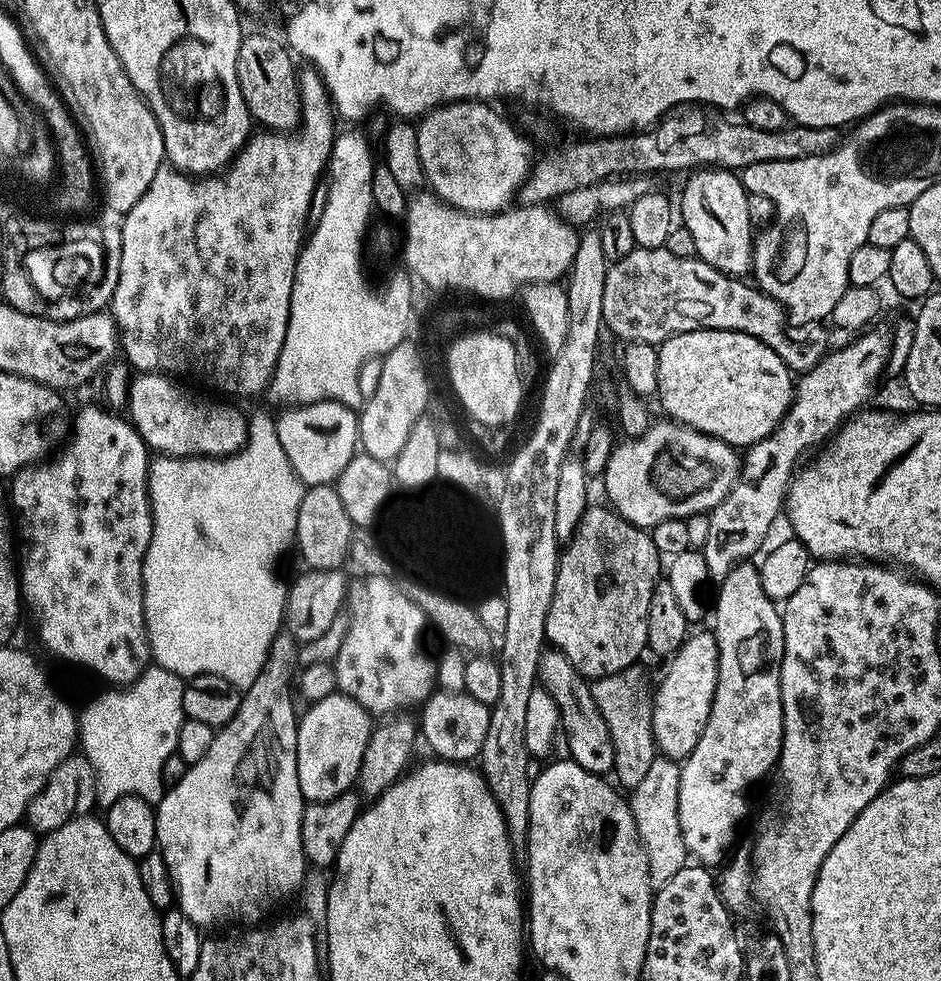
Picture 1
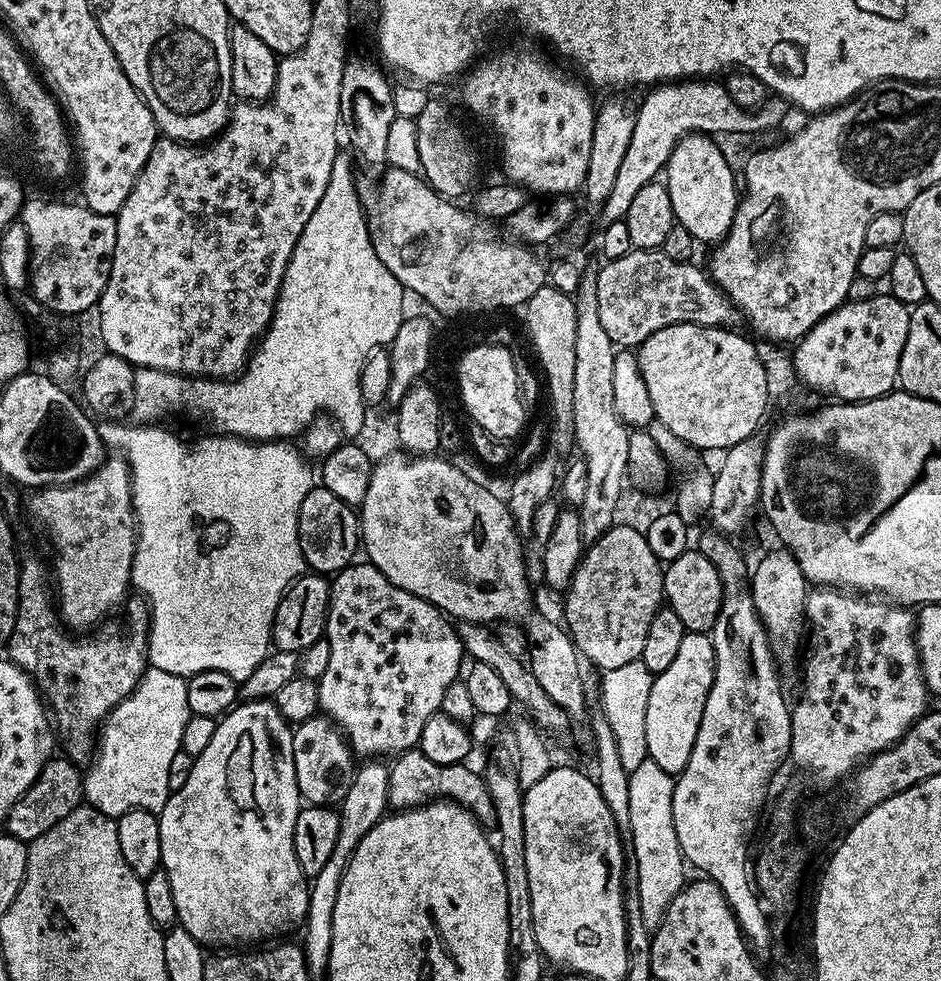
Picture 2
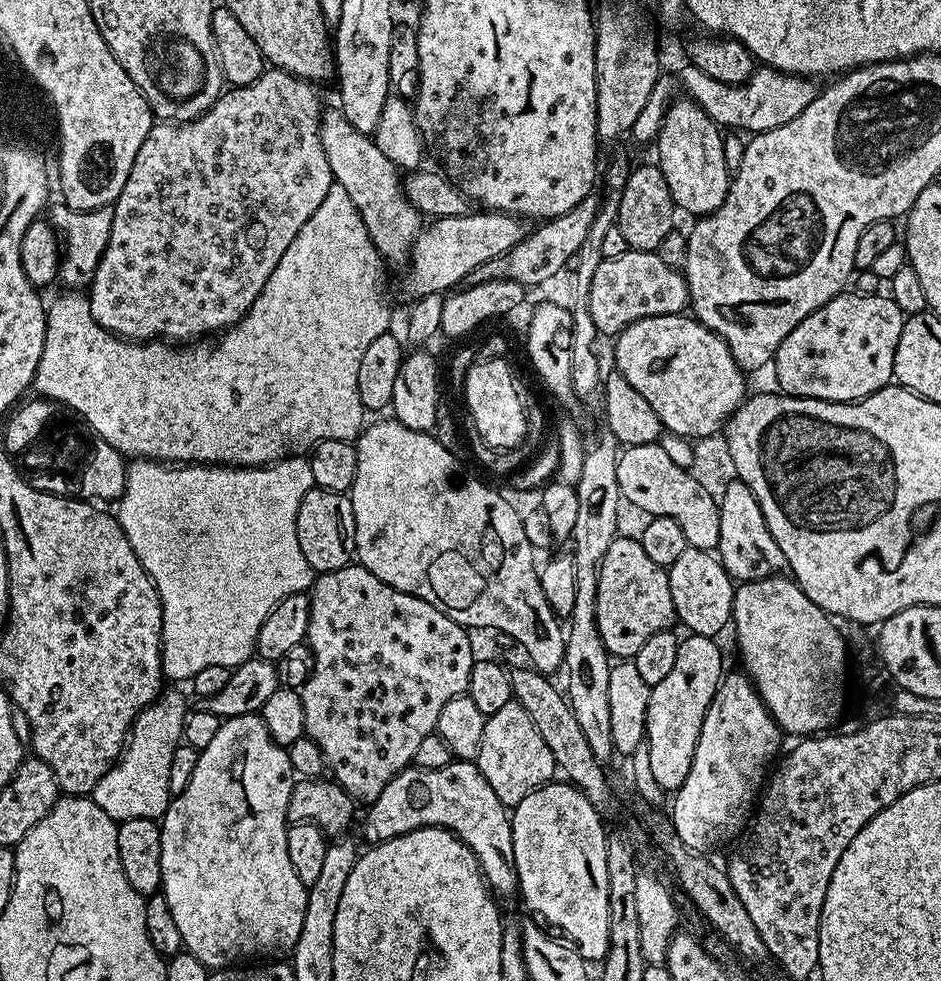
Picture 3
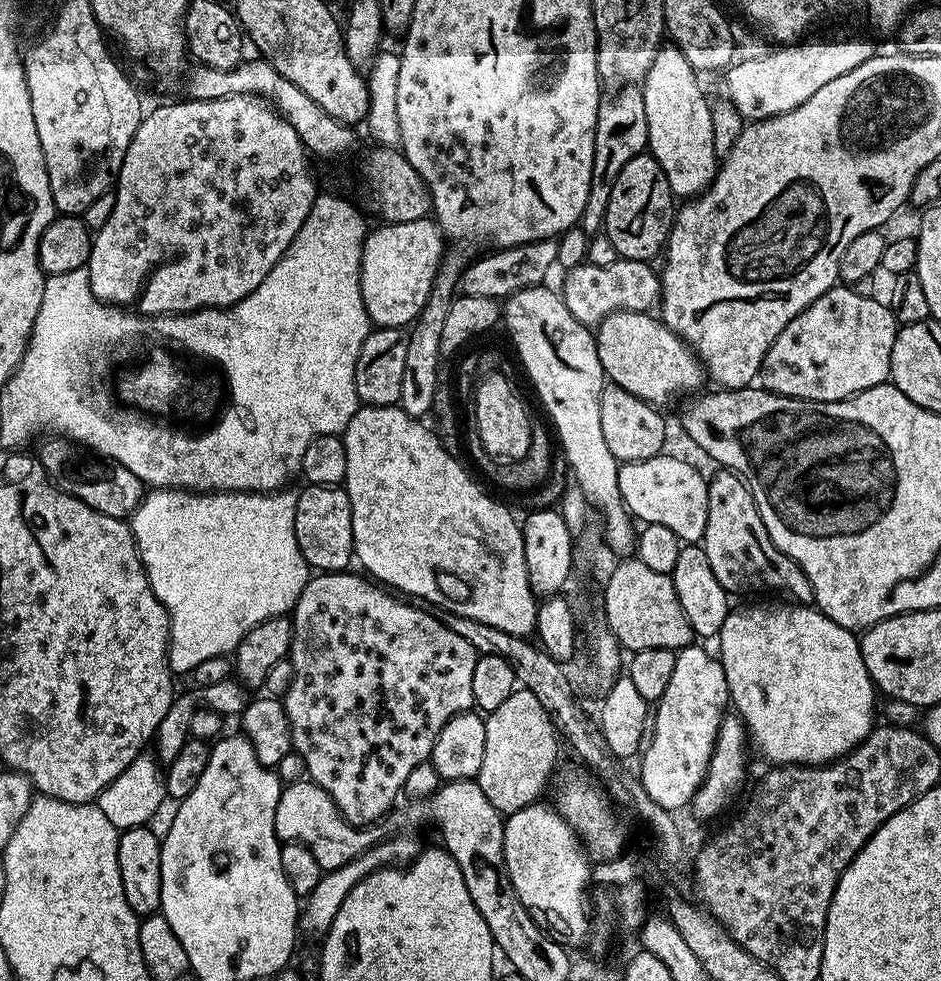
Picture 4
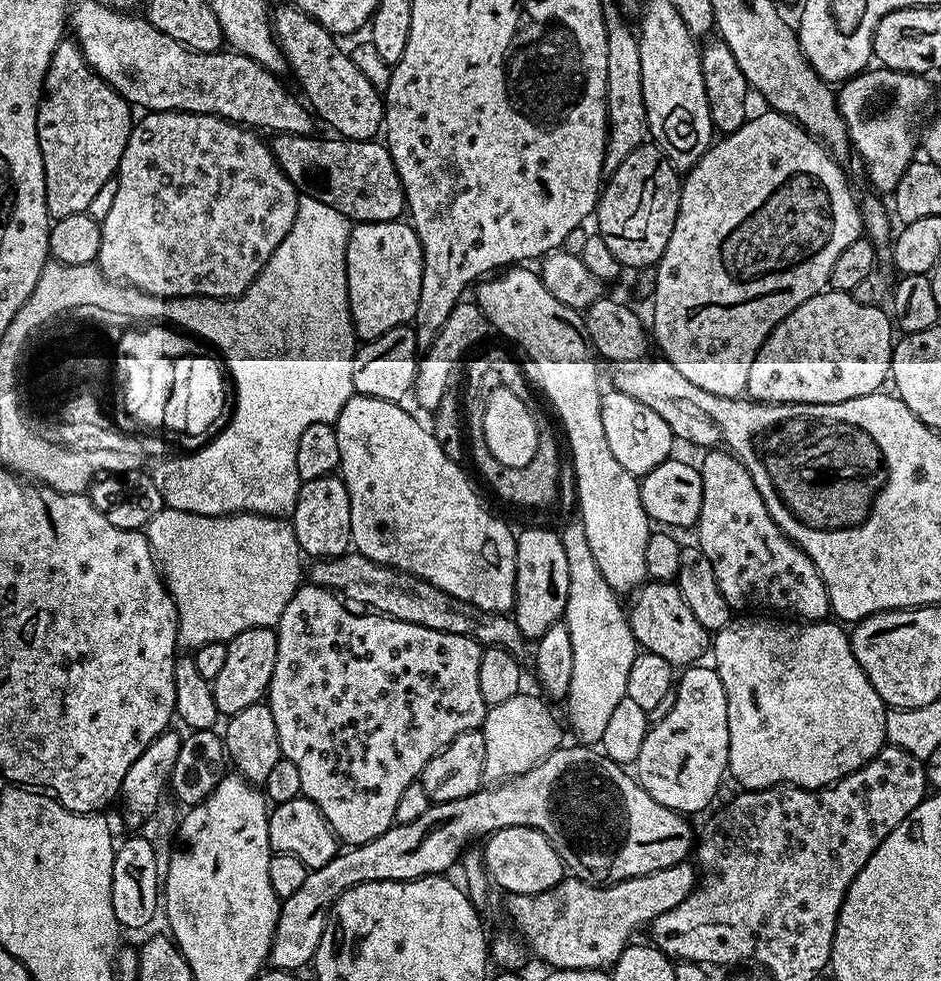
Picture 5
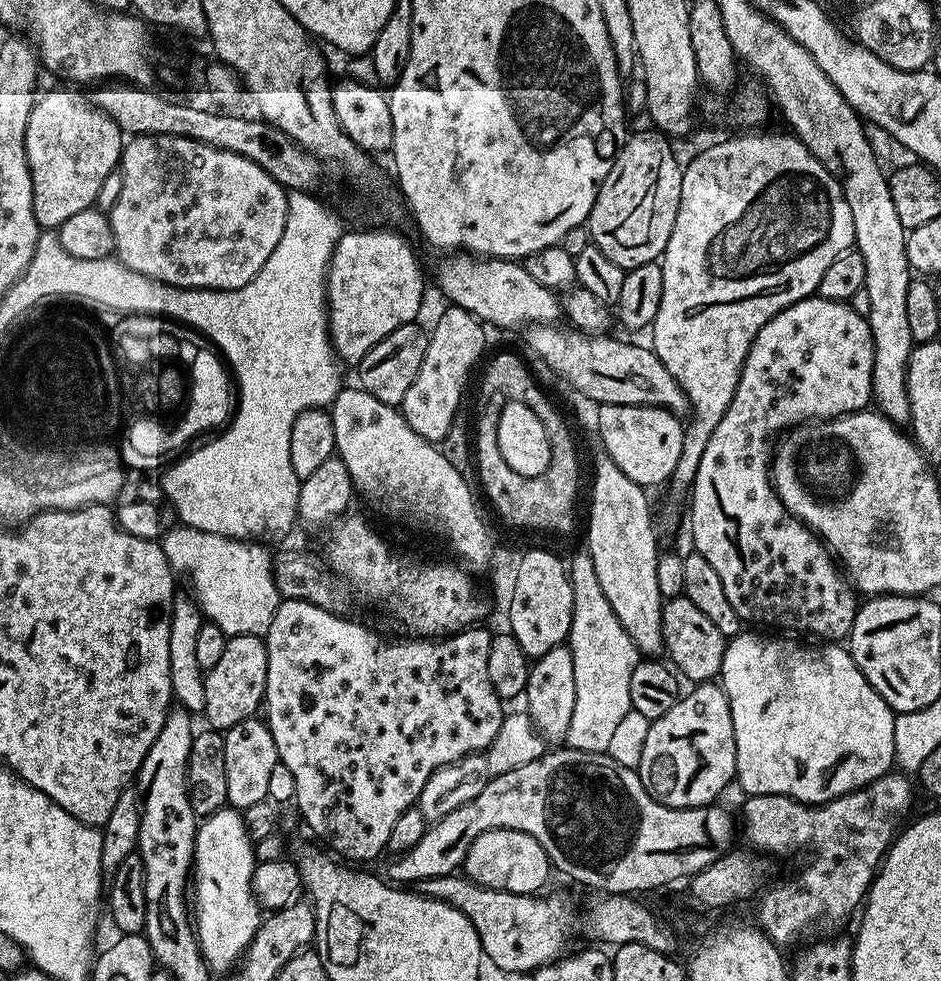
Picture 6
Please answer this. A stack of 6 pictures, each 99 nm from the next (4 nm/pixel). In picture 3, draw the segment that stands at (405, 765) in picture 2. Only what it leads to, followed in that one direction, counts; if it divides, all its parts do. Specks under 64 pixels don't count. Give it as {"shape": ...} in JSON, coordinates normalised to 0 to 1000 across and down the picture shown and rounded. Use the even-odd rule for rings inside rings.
{"shape":[[[481,774],[469,784],[435,781],[413,797],[401,815],[394,817],[387,852],[392,861],[436,850],[445,844],[475,844],[510,877],[514,898],[528,914],[549,912],[553,900],[546,883],[546,850],[541,825],[501,775]]]}

